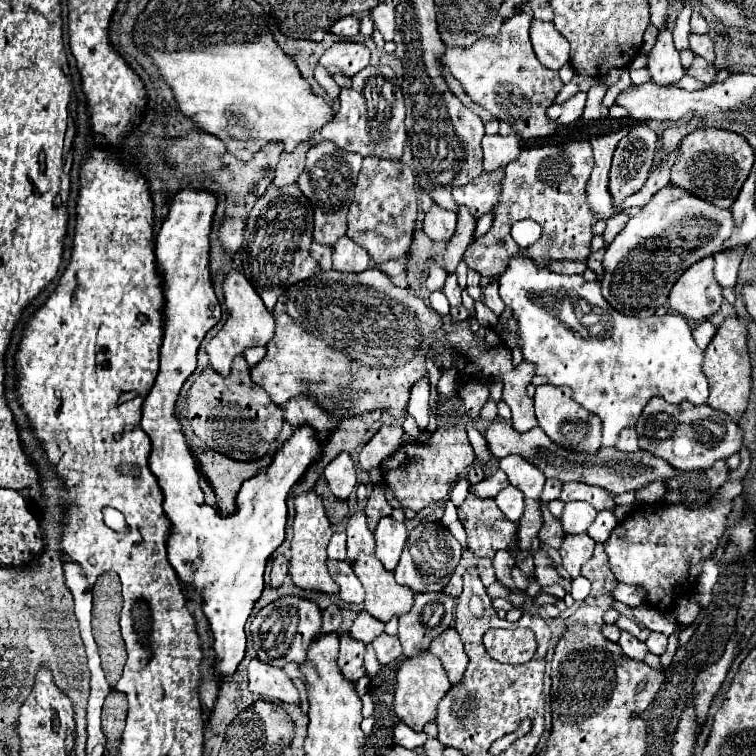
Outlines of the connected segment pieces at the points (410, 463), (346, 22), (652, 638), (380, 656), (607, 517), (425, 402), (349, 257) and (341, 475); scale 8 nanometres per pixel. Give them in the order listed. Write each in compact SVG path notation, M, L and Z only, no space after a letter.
M457 418L457 422L459 424L453 428L437 428L429 444L403 444L395 454L381 462L381 474L387 488L405 508L421 512L427 504L443 500L453 484L467 472L473 462L473 450L467 432L461 426L463 420Z
M345 16L341 20L337 20L337 24L331 26L331 32L343 38L353 38L359 34L359 20L355 16Z
M651 632L649 638L645 640L645 646L647 646L649 652L661 656L665 652L665 648L667 648L667 636L659 634L659 632Z
M385 632L373 640L373 648L375 648L377 660L379 660L381 666L397 660L397 658L403 654L403 652L401 652L399 638L397 638L397 636L387 636Z
M613 510L599 512L595 521L587 529L587 534L596 542L604 543L618 524Z
M419 380L413 386L407 412L409 416L415 418L419 430L427 430L429 426L429 382L427 380Z
M343 236L333 246L333 270L339 270L339 272L361 272L361 270L369 268L369 262L371 262L369 254L347 236Z
M343 452L325 466L325 482L329 484L333 496L337 496L339 500L349 500L357 486L357 472L347 452Z

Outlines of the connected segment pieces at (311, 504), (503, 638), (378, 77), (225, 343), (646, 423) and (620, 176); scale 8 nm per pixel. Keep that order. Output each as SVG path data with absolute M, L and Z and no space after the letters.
M307 492L295 498L295 520L293 520L293 540L291 540L291 566L289 576L293 584L301 590L313 590L321 594L337 594L337 584L327 570L327 544L333 530L323 510L321 498L315 492Z
M527 628L489 630L483 636L483 644L497 662L505 664L523 664L533 658L533 652L537 650L535 636Z
M369 66L353 76L353 86L341 90L339 110L333 124L321 130L321 138L337 144L343 152L399 160L405 146L405 104L401 84L389 66Z
M237 270L229 272L229 276L225 278L223 294L225 294L225 306L227 306L227 312L229 312L231 318L225 320L225 326L209 342L207 354L209 354L209 360L211 360L211 368L215 372L219 372L221 376L229 376L231 362L233 362L235 356L243 354L245 348L265 346L273 338L275 320L273 320L273 314L265 308L263 300L255 292L255 288L249 284L249 280L241 272L237 272Z
M653 398L645 406L635 430L639 432L641 450L663 458L679 472L711 468L717 460L729 458L743 446L743 430L733 420L729 420L729 416L713 410L707 404L669 404L661 398Z
M641 124L617 144L609 172L609 192L615 204L643 188L655 160L657 142L657 132Z

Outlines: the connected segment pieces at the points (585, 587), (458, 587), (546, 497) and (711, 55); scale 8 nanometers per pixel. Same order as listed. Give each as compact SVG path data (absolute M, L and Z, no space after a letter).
M579 576L571 583L571 596L575 601L584 600L591 590L591 582L583 577Z
M455 573L451 576L449 583L447 586L443 589L443 592L445 594L458 597L463 590L463 577Z
M549 478L549 480L545 482L545 486L543 486L541 496L539 496L539 506L549 504L551 500L559 498L559 494L561 494L561 482L559 482L559 480L555 480L555 478Z
M691 34L689 36L689 42L691 42L691 50L697 54L697 56L703 56L707 62L715 62L715 52L713 52L713 40L707 36L707 34Z

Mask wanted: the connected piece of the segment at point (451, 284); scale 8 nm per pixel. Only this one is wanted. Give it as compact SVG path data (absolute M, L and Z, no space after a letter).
M455 274L447 276L445 286L443 286L443 294L449 298L451 306L459 306L461 304L461 288L457 284L457 276Z

